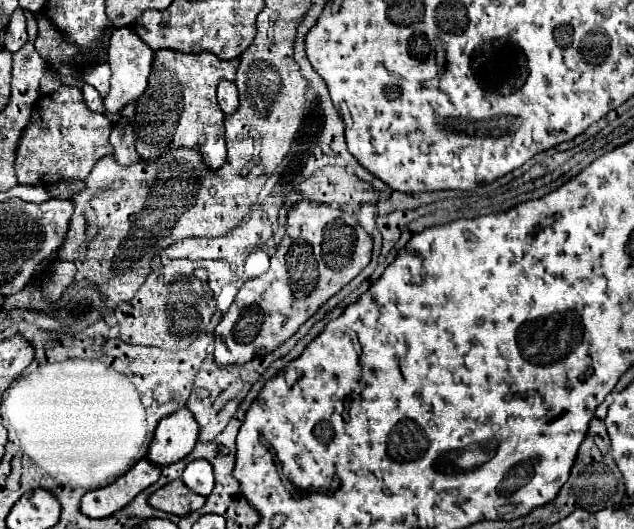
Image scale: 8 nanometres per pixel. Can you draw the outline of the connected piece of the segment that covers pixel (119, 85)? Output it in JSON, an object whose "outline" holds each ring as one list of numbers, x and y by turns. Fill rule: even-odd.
{"outline":[[116,28,110,36,108,64,110,64,110,70,112,70,112,86,110,86,108,96,104,98,104,106,110,112,118,112,126,104,138,100,140,94,146,90,150,64,152,64,152,48,146,46,146,42,142,42,138,38,138,34,134,34,130,28]]}

